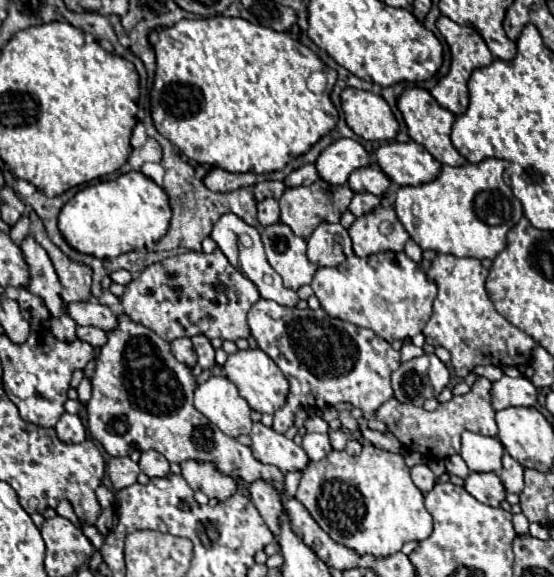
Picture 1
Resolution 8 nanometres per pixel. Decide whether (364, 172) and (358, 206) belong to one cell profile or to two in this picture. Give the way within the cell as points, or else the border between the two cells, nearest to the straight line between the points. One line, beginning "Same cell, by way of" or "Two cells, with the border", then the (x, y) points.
Two cells, with the border (354, 193), (367, 192), (372, 193), (373, 195), (376, 195), (378, 198), (380, 198)

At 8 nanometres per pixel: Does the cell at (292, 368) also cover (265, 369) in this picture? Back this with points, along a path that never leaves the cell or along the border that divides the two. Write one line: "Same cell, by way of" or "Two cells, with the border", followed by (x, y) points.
Two cells, with the border (258, 348), (273, 359), (275, 365), (281, 369), (289, 384), (289, 392), (286, 394), (285, 404), (281, 405), (272, 414)

